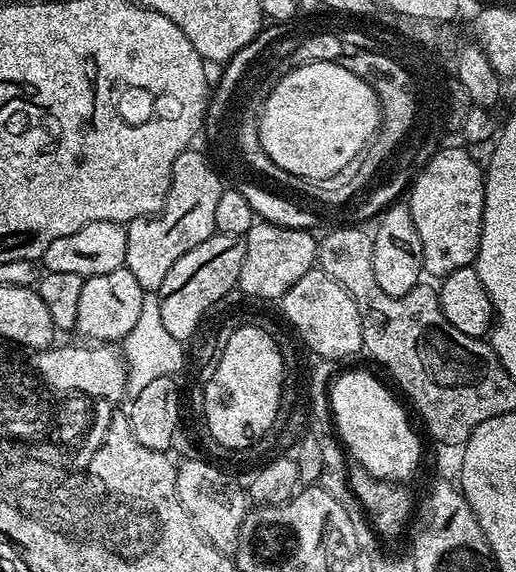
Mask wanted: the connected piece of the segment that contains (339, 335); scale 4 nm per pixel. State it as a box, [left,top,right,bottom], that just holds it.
[283,267,364,359]

